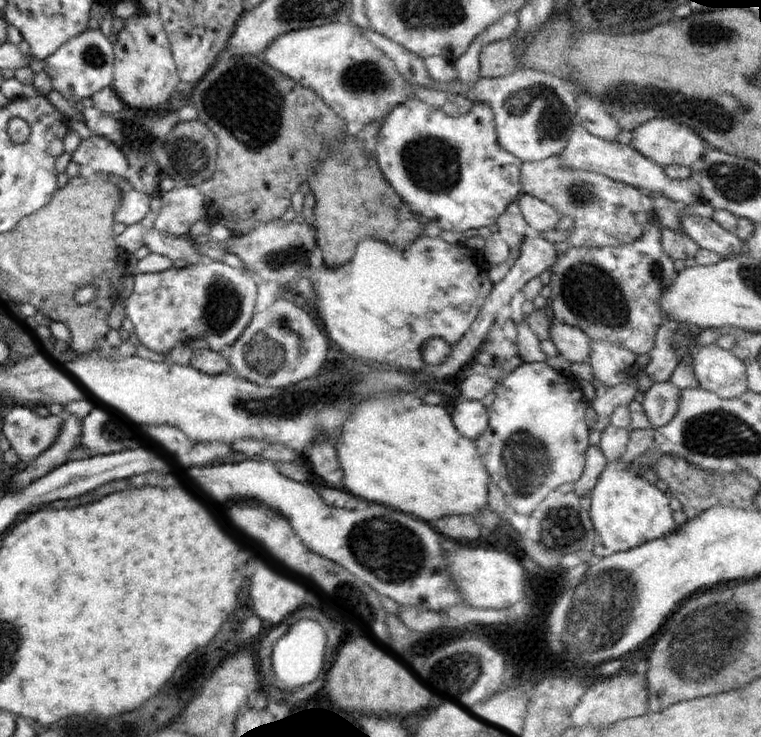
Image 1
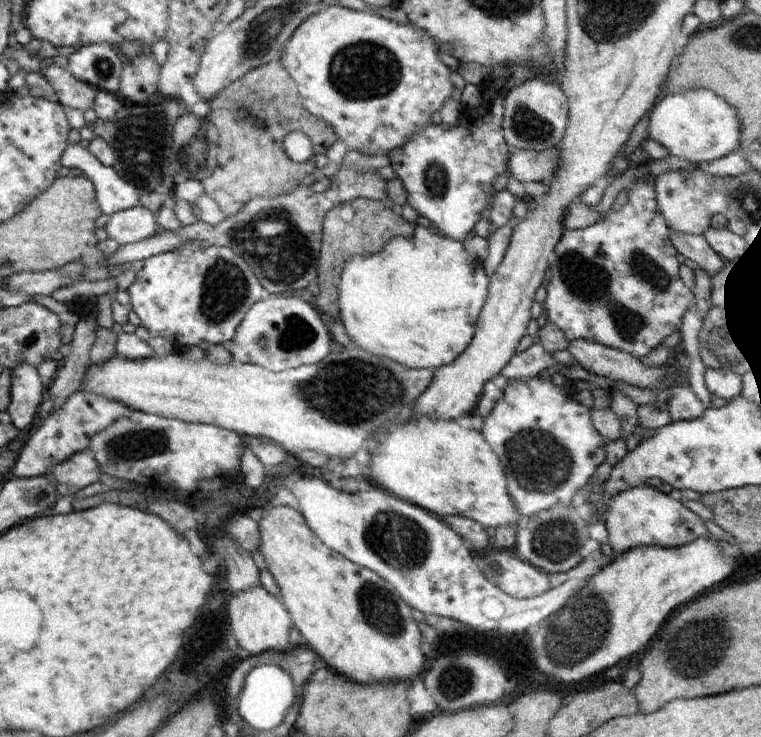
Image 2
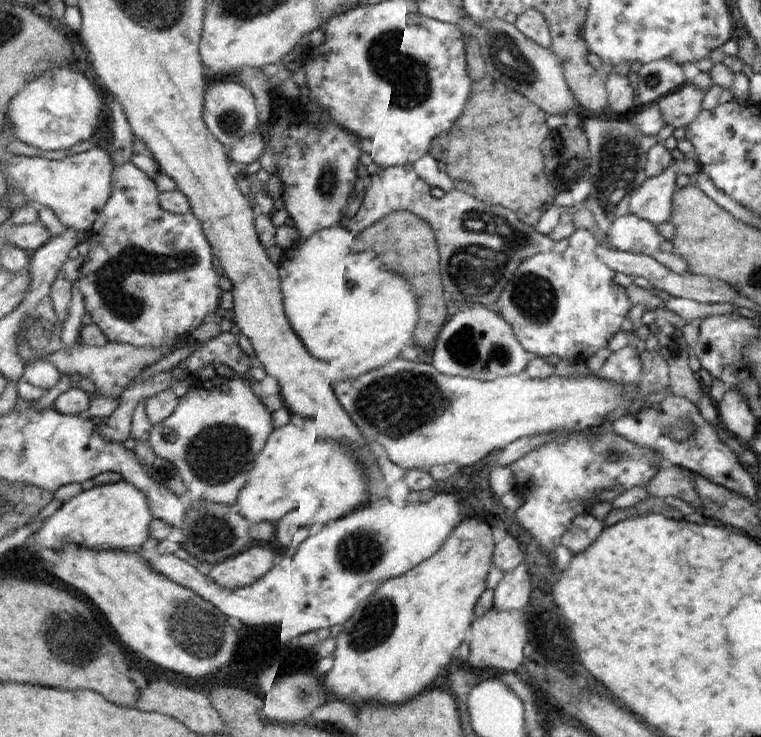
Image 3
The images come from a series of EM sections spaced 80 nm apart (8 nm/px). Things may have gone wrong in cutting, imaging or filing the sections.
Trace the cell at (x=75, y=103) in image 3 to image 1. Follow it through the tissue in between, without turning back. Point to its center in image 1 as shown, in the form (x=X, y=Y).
(x=665, y=142)

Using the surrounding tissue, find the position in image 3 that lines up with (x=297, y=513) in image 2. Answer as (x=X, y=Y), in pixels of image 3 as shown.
(x=461, y=523)

